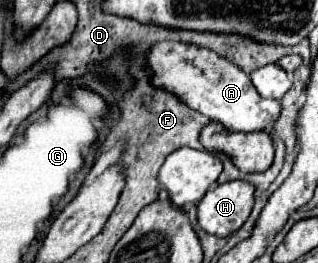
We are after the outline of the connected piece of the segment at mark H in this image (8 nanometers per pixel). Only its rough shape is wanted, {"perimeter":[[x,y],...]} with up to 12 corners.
{"perimeter":[[218,184],[198,202],[198,224],[234,234],[250,216],[254,186]]}

